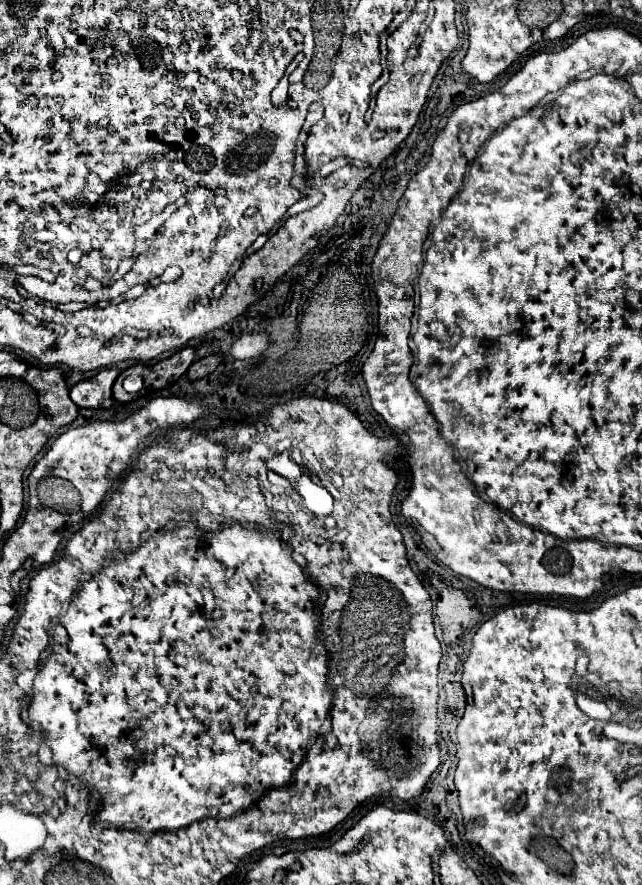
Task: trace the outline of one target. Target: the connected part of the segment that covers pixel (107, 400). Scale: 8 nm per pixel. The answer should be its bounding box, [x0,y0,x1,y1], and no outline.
[71,368,119,408]

